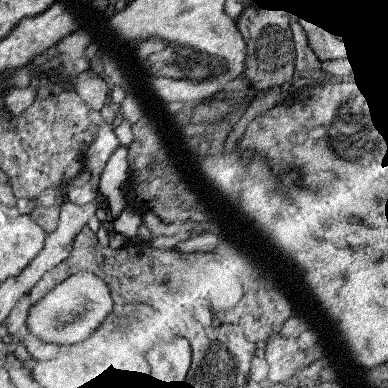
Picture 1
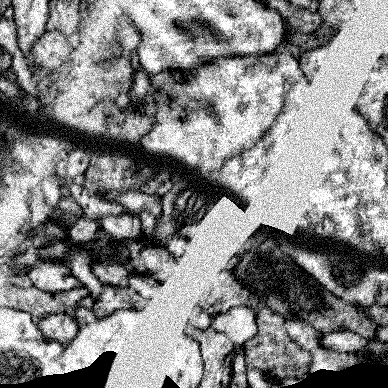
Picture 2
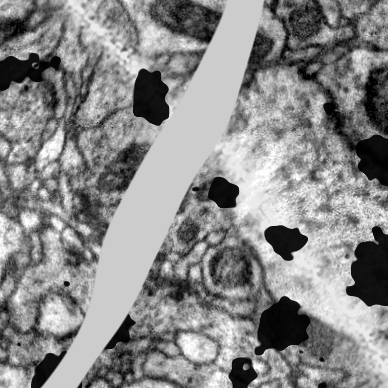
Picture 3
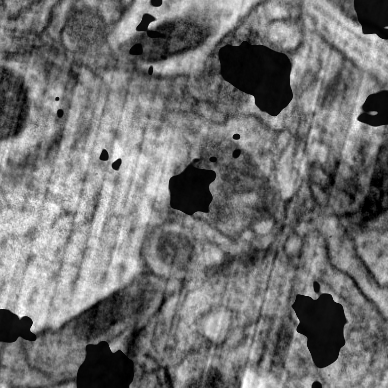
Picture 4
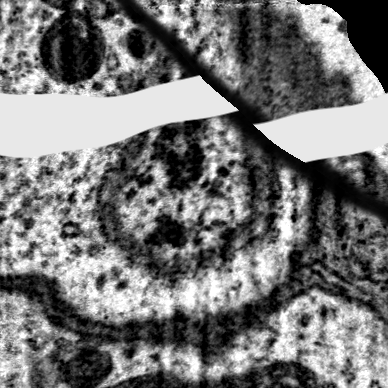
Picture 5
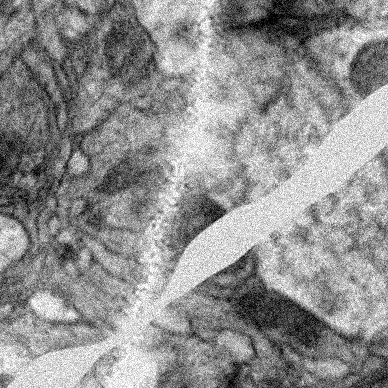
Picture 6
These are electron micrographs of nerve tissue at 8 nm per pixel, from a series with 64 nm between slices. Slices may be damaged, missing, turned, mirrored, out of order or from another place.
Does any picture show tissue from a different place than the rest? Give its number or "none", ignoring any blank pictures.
5

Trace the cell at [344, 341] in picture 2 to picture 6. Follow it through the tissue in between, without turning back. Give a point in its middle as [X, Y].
[328, 370]

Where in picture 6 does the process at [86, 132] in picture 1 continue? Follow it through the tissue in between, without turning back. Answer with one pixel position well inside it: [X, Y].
[20, 112]

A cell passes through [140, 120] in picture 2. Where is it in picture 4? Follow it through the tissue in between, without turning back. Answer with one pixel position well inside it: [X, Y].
[227, 161]

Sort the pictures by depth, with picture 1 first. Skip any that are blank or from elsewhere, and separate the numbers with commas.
1, 4, 3, 6, 2

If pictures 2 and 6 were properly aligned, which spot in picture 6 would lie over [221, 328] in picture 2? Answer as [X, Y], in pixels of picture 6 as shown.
[211, 341]

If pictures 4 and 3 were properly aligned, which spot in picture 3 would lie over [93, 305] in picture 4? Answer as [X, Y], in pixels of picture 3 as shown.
[322, 322]

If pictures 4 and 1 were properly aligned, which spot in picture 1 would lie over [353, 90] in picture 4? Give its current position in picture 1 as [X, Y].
[43, 83]

